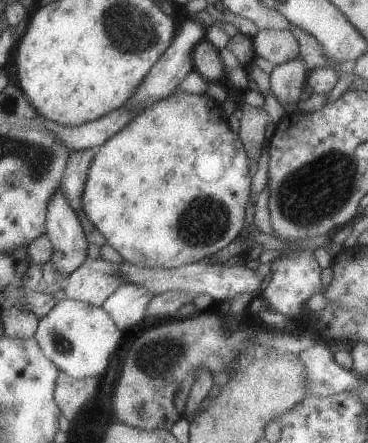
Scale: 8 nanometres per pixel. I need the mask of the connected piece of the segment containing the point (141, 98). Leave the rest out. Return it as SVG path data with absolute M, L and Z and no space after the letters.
M188 16L185 21L178 25L176 31L178 33L176 32L176 35L172 38L172 43L170 43L168 49L165 49L164 53L158 58L158 61L154 62L154 65L148 70L144 79L140 81L140 85L136 85L134 93L128 97L126 103L121 107L140 112L178 91L182 79L193 69L192 50L198 41L205 39L205 30L200 23L197 23L197 21Z

